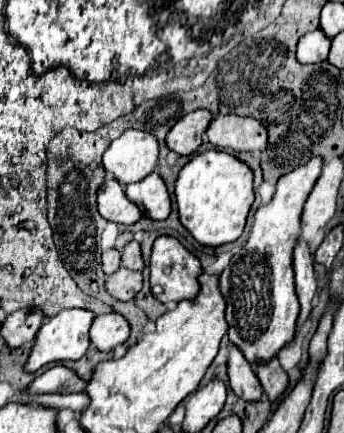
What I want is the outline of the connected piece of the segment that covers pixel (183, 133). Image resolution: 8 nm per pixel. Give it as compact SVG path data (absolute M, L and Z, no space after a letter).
M197 109L185 117L181 117L167 133L165 143L171 151L175 151L177 155L191 155L199 149L201 145L201 137L205 135L209 121L213 119L213 115L205 109Z

